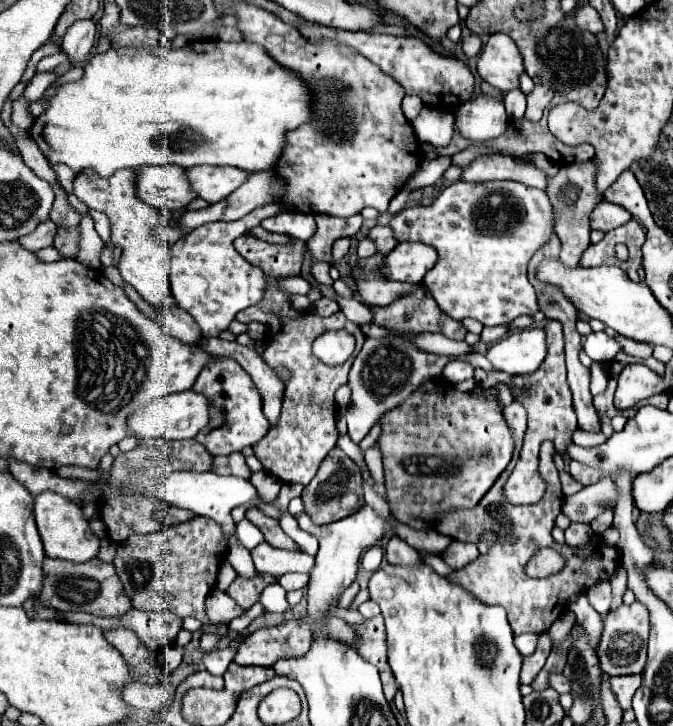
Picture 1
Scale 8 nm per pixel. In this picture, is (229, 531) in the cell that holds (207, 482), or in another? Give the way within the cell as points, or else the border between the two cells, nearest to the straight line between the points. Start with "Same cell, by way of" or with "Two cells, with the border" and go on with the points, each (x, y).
Same cell, by way of (222, 507)

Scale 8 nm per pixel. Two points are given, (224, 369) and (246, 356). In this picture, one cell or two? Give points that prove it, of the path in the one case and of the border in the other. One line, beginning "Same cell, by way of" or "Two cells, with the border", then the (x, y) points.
Two cells, with the border (219, 358), (234, 359), (252, 377), (262, 396), (264, 415), (271, 426)

